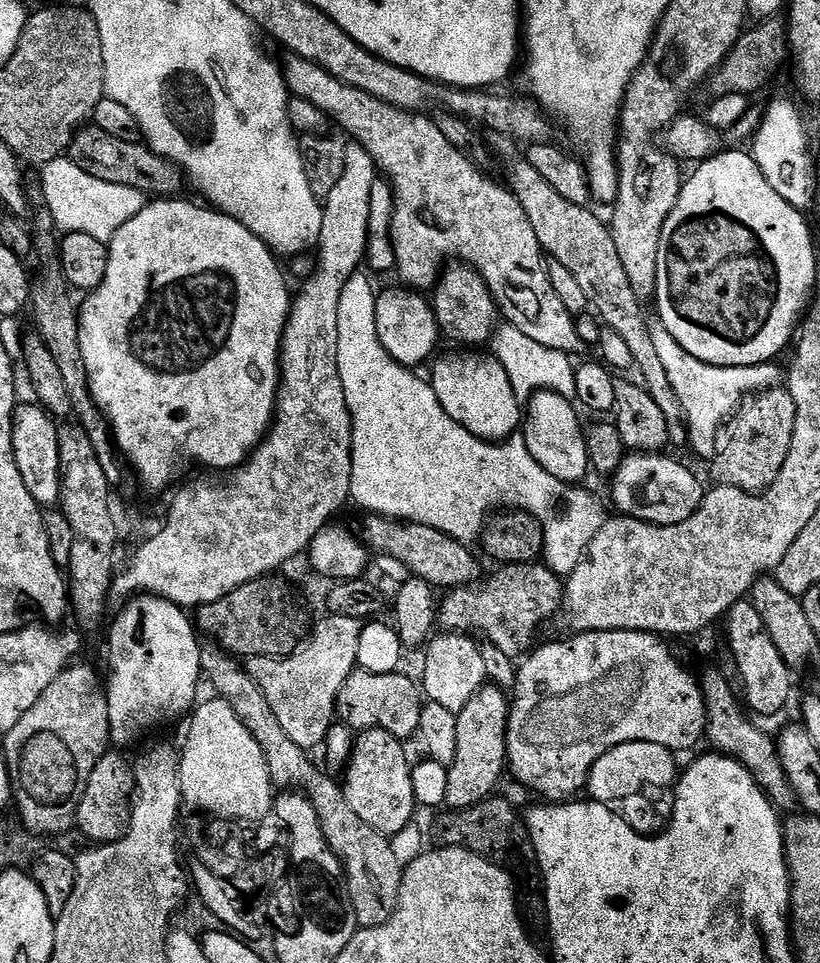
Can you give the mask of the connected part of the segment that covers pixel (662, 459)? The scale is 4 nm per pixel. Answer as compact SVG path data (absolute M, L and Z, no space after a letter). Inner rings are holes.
M628 454L625 455L621 466L617 469L612 484L612 500L616 503L615 511L617 513L632 516L635 520L644 520L648 524L677 524L678 522L686 522L686 518L690 518L700 508L701 502L704 501L705 485L700 485L700 480L687 468L684 464L679 464L676 460L671 460L668 454Z

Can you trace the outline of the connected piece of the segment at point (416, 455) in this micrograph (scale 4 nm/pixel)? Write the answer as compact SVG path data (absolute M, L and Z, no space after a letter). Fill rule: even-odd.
M375 311L364 312L360 320L353 322L352 340L353 344L342 342L338 346L338 374L352 415L351 499L354 504L356 500L358 507L365 508L365 513L430 526L465 542L475 541L497 510L528 512L544 527L547 567L561 578L571 576L578 562L582 562L590 542L594 542L594 534L598 534L610 518L603 506L584 486L566 486L546 474L546 470L534 462L534 454L530 454L523 435L517 434L503 442L489 442L479 440L470 430L454 422L454 418L442 410L442 402L438 402L434 394L431 367L427 363L418 364L413 371L398 363L382 346Z

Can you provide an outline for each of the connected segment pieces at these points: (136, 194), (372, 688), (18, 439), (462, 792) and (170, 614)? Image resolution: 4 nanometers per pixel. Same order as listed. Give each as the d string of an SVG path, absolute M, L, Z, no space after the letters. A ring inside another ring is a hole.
M71 158L52 160L43 165L44 172L44 200L47 211L52 213L52 222L61 233L81 232L90 234L105 242L110 242L114 234L134 214L143 210L146 203L145 193L118 186L114 182L102 182L102 178L94 178L82 170Z
M357 667L356 671L346 678L342 690L338 694L336 703L337 717L359 734L366 730L381 728L401 742L415 737L420 730L422 722L422 710L426 703L422 695L422 688L408 676L403 676L403 671L397 670L390 674L374 674L367 672L365 668Z
M17 403L12 416L14 462L18 462L18 474L30 490L30 498L41 506L56 506L60 504L60 428L39 403L31 403Z
M488 682L466 704L456 718L456 757L448 768L446 804L449 809L461 810L483 804L506 776L508 762L508 713L510 696L505 689Z
M147 594L137 595L125 604L128 605L113 622L112 633L108 636L108 660L112 663L112 677L109 680L107 677L106 680L112 731L110 740L120 750L124 750L127 744L142 739L151 728L156 728L159 724L168 724L179 716L187 717L197 703L196 687L199 686L200 680L202 681L200 667L202 644L201 641L196 641L198 632L189 613L179 604L164 600L160 596Z

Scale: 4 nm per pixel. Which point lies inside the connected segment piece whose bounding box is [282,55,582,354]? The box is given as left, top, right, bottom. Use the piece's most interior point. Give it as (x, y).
(446, 209)

